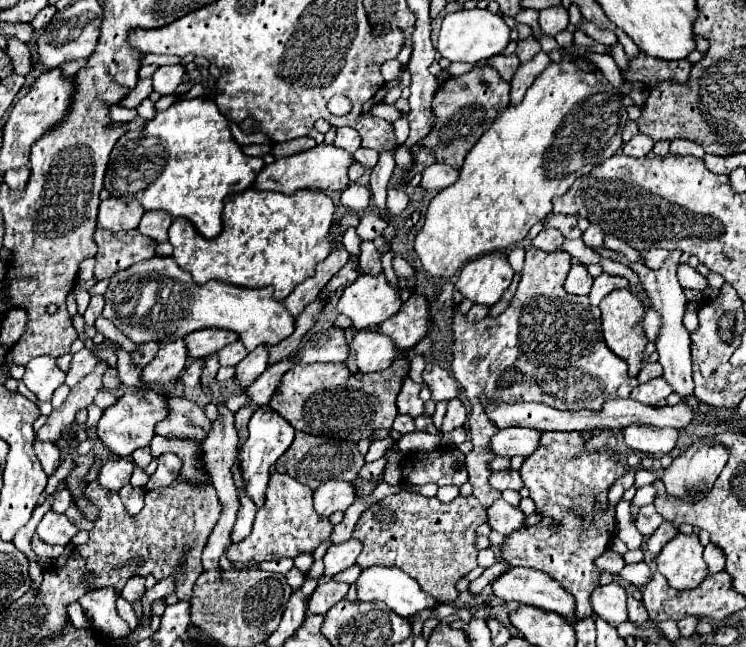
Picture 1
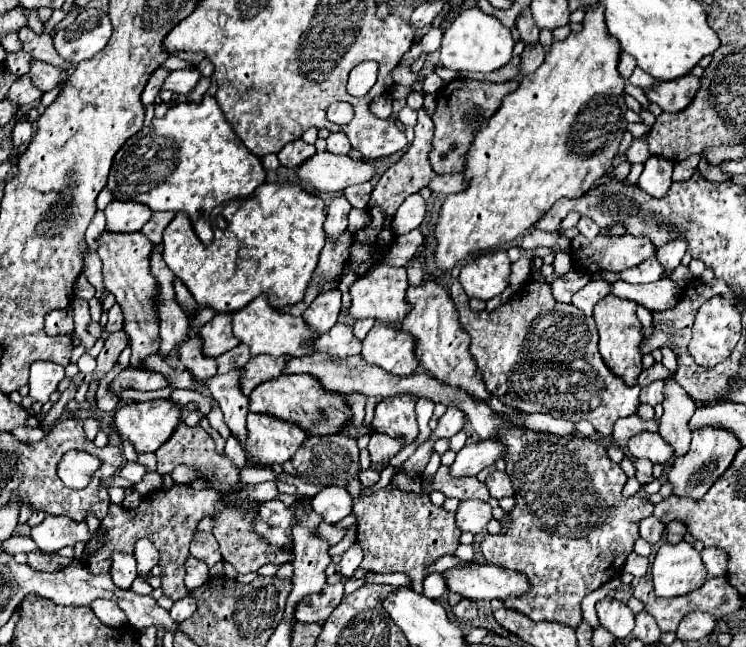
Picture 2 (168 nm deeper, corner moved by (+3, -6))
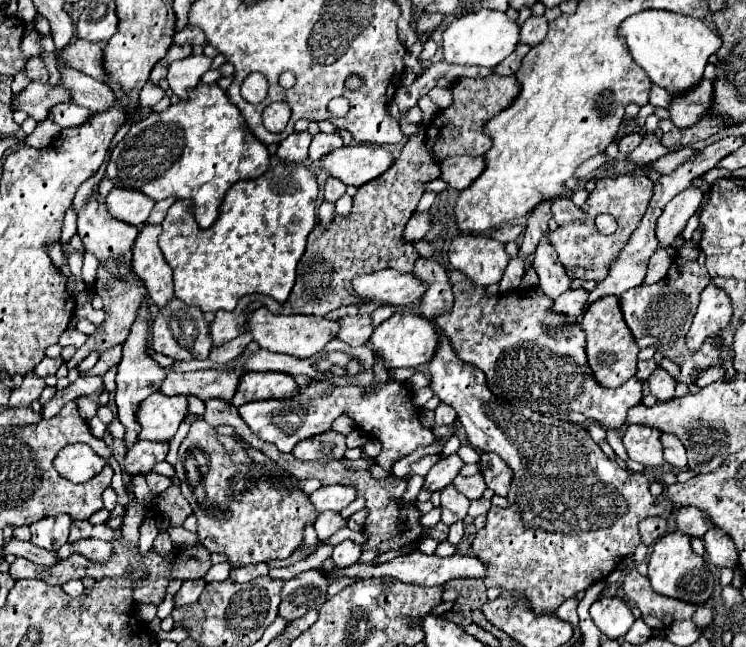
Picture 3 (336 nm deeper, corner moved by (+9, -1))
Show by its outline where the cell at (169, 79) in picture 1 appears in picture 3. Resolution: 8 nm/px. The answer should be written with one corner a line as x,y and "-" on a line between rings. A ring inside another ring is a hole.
188,56
184,60
176,60
168,68
168,84
170,90
180,98
188,98
188,90
196,88
204,72
210,70
212,58
208,56

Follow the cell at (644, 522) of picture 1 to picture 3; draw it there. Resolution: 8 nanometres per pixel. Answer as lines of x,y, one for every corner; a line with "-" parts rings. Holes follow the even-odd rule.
644,518
640,522
640,536
642,536
642,542
646,546
654,544
658,538
662,538
666,534
666,520
664,518

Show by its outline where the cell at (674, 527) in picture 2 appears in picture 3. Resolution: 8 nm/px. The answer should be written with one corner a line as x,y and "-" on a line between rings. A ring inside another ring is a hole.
686,506
686,508
680,508
680,510
678,510
676,528
678,528
682,534
702,538
702,536
712,528
712,522
708,522
706,514
700,512
696,506

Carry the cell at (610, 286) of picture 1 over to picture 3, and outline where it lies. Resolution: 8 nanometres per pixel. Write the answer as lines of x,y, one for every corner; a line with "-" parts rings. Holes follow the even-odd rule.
578,288
578,290
566,290
552,302
552,312
558,314
568,314
568,316
582,316
584,302
588,298
588,292

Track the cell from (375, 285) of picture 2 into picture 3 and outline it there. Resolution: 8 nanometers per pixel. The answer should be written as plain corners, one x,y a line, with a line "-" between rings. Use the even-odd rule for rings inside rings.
378,270
354,278
354,292
378,304
392,304
404,308
418,302
424,296
428,284
418,280
414,274
404,274
398,270

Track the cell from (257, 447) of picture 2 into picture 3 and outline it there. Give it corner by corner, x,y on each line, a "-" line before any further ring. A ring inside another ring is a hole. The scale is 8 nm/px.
380,354
374,356
374,380
370,384
372,392
366,394
362,386
334,386
330,382
312,380
298,388
298,394
286,400
258,400
248,402
238,408
242,420
252,428
266,442
274,442
280,452
290,452
298,442
324,434
332,430
332,424
338,416
350,416
356,426
366,432
370,438
378,438
382,442
380,455
376,457
376,464
384,470
392,470
392,462
412,454
420,446
432,444
436,438
430,428
424,428
420,422
420,408
412,404
408,388
400,382
392,382
392,372
384,366

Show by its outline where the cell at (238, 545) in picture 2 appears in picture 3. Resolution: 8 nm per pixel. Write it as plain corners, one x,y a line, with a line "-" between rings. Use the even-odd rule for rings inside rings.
200,418
192,422
186,440
180,444
176,476
182,482
180,490
184,498
190,502
192,512
198,518
200,544
210,552
226,554
230,564
256,564
272,558
288,558
304,540
304,526
314,524
320,512
312,506
308,494
302,492
298,480
272,474
272,470
264,470
262,466
256,466
250,460
234,462
236,458
232,450
244,450
244,446
240,446
234,436
220,436
216,428
212,428

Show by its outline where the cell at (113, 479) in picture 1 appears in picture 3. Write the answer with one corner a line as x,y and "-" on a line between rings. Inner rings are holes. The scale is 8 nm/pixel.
140,440
128,450
124,468
128,474
148,474
158,462
164,462
168,454
168,442
144,442

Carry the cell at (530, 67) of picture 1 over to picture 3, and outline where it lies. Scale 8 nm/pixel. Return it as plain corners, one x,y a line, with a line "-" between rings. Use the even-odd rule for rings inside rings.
530,16
530,18
522,24
520,40
522,40
524,44
536,46
536,44
546,36
546,30
548,30
548,20
546,20
546,16

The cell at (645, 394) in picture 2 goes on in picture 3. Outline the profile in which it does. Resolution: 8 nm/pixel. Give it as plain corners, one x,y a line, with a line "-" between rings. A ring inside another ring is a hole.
658,366
652,376
650,376
650,390
652,394
660,400
660,402
666,402
666,400
672,400
674,398
674,388
676,388
676,378
672,378
662,366

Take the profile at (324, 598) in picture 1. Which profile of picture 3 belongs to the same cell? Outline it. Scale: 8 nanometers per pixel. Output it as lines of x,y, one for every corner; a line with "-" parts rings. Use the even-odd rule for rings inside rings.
308,570
288,580
282,586
282,602
278,614
288,622
304,616
308,610
320,610
328,600
326,596
328,580
322,570

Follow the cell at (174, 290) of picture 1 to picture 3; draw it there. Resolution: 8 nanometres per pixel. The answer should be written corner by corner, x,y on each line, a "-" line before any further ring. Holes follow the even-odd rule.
260,308
248,316
248,326
254,336
254,340
260,344
260,348
280,354
290,354
296,358
310,358
324,350
324,346
336,338
340,324
330,322
324,316
284,316
284,314
272,314
268,308

